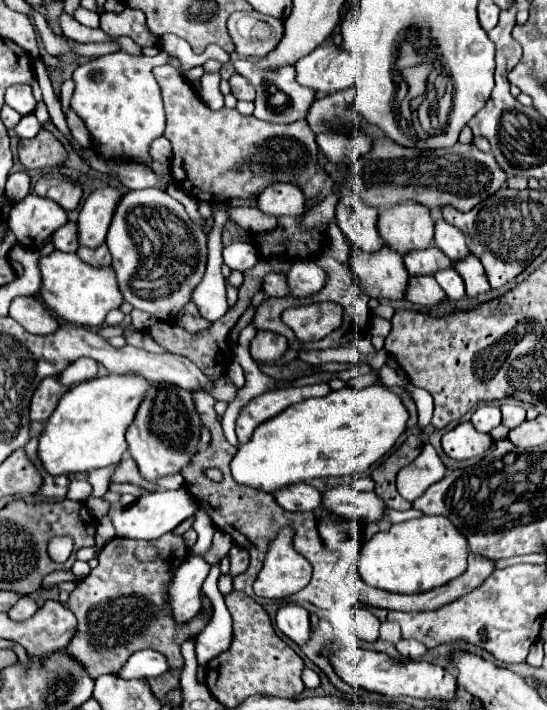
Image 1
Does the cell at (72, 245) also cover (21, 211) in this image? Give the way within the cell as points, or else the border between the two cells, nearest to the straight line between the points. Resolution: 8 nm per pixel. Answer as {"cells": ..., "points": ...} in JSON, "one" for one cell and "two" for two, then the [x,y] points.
{"cells":"two","points":[[49,241],[49,239],[51,239],[51,237],[56,233],[56,230],[58,230],[58,228],[63,228],[69,222]]}

